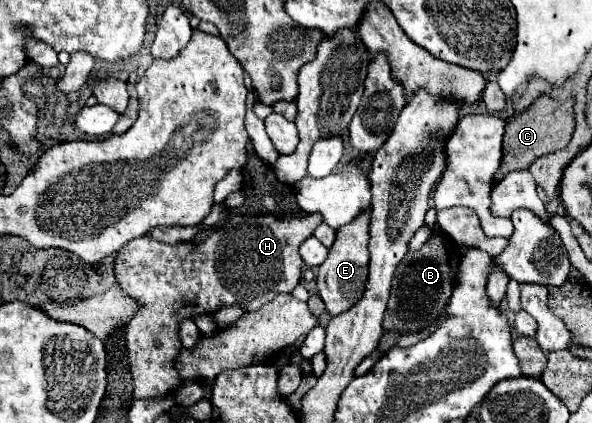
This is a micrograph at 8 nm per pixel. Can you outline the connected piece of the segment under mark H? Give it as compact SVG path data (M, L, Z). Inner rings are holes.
M235 215L223 221L201 243L167 245L147 237L133 239L121 247L115 277L121 289L139 303L137 315L129 321L125 341L129 349L129 369L133 375L133 397L153 399L173 395L181 385L175 359L181 351L179 321L213 313L223 305L237 305L255 311L279 293L291 293L301 279L303 261L299 245L313 235L323 215L273 217Z

